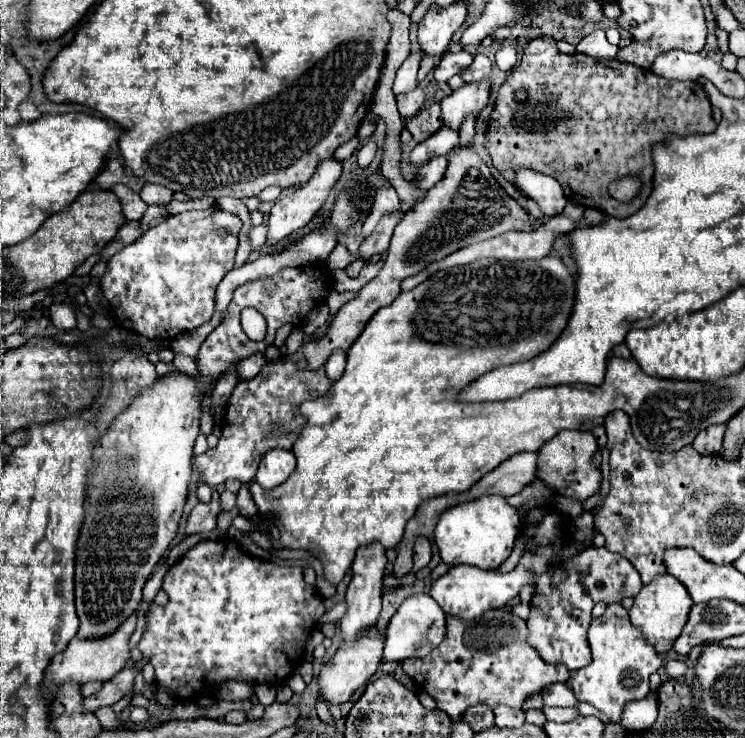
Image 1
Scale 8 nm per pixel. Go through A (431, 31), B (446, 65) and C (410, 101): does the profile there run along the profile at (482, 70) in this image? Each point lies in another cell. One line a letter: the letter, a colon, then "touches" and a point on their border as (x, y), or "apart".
A: apart
B: touches (467, 66)
C: apart

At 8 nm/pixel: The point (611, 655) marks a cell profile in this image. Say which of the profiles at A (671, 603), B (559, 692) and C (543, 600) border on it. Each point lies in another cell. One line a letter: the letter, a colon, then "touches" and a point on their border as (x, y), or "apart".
A: touches (642, 633)
B: touches (573, 692)
C: touches (589, 648)

